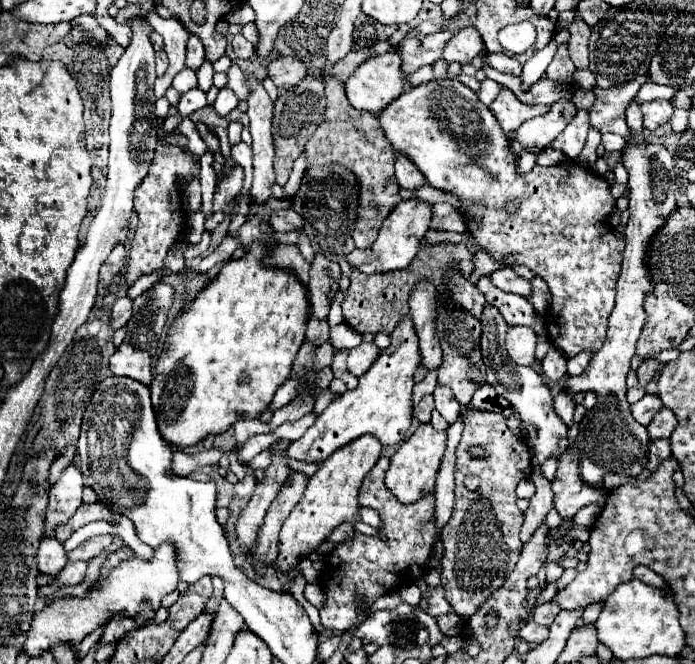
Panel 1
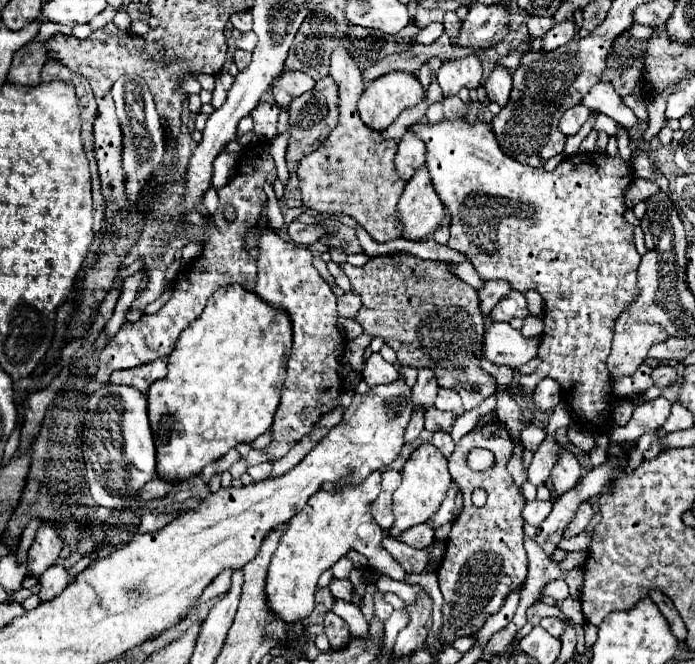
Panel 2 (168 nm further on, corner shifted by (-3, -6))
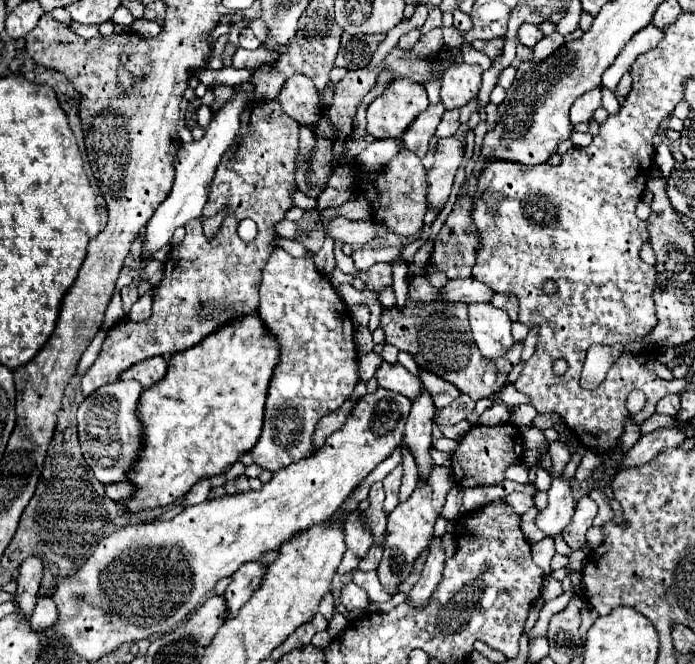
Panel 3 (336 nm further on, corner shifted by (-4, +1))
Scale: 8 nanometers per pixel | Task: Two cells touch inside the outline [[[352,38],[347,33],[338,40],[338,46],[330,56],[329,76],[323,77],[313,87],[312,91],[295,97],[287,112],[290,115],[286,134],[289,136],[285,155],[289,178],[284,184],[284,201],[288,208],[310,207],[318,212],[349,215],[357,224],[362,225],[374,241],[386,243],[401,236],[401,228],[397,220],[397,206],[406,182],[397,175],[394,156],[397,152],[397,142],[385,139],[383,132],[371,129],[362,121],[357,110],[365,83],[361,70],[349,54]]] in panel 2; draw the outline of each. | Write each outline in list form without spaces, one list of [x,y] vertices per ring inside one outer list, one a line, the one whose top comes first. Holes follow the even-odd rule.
[[[350,33],[340,37],[330,56],[329,76],[338,87],[338,123],[315,151],[301,159],[296,176],[304,207],[349,215],[374,241],[386,243],[401,236],[397,206],[406,182],[395,170],[397,142],[385,139],[383,132],[368,127],[358,113],[357,105],[365,83],[361,70],[349,54],[351,43]]]
[[[330,76],[323,77],[313,87],[312,91],[303,93],[295,97],[287,112],[290,115],[287,124],[286,134],[289,136],[285,155],[285,161],[288,166],[289,178],[284,184],[284,201],[288,208],[300,207],[303,205],[300,192],[299,180],[296,176],[296,170],[301,159],[316,150],[317,146],[323,142],[323,139],[330,134],[330,131],[336,127],[339,119],[339,97],[338,87]]]

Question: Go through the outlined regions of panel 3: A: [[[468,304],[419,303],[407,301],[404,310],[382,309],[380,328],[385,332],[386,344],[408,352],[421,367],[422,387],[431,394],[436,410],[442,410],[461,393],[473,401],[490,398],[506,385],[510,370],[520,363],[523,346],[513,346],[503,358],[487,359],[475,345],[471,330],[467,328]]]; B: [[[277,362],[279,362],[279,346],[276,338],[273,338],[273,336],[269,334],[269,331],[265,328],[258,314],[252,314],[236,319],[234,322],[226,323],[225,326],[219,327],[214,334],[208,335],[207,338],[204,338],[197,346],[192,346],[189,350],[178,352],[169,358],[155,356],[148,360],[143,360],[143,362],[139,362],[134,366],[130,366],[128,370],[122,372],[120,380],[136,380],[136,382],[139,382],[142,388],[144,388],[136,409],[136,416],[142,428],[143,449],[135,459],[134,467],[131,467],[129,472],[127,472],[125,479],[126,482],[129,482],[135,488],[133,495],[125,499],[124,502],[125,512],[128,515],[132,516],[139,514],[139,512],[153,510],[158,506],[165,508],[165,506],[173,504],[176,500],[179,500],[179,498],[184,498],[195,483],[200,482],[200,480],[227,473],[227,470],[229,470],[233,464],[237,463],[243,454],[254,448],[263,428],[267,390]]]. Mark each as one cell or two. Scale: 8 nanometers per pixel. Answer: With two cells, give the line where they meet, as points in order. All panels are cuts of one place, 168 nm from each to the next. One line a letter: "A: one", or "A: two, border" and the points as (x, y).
A: two, border (421, 369), (432, 372), (449, 381), (461, 392)
B: two, border (167, 358), (166, 374), (156, 383), (144, 389)

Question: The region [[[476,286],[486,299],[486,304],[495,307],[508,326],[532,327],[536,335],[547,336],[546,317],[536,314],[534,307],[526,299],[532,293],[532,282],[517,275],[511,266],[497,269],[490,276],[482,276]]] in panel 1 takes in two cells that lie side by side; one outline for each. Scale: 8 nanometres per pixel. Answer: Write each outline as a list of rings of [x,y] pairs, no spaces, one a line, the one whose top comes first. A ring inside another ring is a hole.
[[[511,266],[497,269],[490,274],[491,282],[499,290],[506,293],[526,297],[532,293],[532,282],[517,275]]]
[[[482,276],[476,286],[486,299],[486,304],[495,307],[508,326],[532,327],[536,335],[547,336],[546,317],[536,314],[526,297],[499,290],[491,282],[490,276]]]

